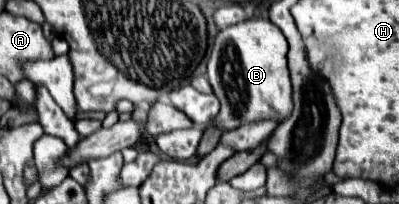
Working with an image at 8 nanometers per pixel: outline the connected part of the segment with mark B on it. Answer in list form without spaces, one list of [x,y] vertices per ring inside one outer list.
[[[248,18],[240,24],[220,30],[214,38],[208,60],[208,80],[222,104],[218,120],[212,124],[222,124],[222,128],[232,130],[238,124],[262,118],[274,118],[280,122],[290,116],[292,84],[286,54],[288,42],[280,28],[276,28],[270,20]]]

